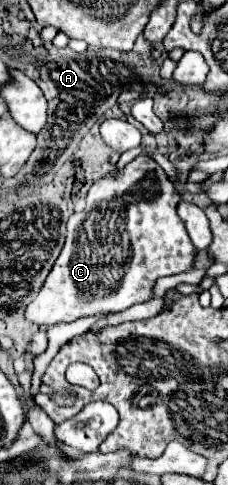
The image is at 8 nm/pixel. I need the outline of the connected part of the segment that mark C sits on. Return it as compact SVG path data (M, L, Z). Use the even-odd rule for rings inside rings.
M145 155L127 163L121 171L107 173L105 177L95 181L85 197L85 209L75 211L69 217L65 247L57 257L45 285L27 305L25 317L37 325L51 327L57 323L71 323L81 317L91 317L99 313L125 311L129 305L149 301L153 297L153 285L159 277L177 275L193 269L197 249L191 243L181 217L177 215L179 201L181 195L175 191L165 171ZM113 205L127 205L121 223L113 223Z

